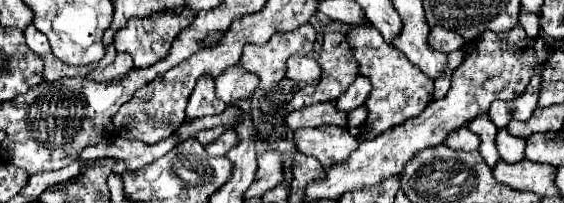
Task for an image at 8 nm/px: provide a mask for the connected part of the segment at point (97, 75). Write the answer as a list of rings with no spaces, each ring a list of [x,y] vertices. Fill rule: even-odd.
[[[118,53],[114,63],[108,65],[106,69],[94,69],[88,73],[88,79],[92,81],[114,81],[114,79],[122,79],[128,75],[128,71],[132,69],[132,61],[130,61],[130,55],[128,53]]]

